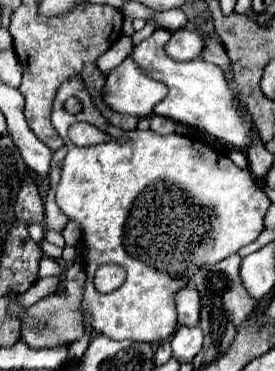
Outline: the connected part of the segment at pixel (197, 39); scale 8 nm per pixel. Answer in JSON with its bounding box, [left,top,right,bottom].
[165,28,205,60]

